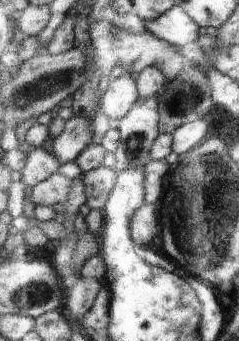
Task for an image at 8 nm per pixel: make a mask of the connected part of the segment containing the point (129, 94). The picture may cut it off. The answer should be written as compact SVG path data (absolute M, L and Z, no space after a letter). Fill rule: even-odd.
M123 77L111 83L105 101L103 101L103 111L115 119L121 121L125 119L131 109L135 107L135 103L139 101L139 89L137 89L137 81L133 77Z

